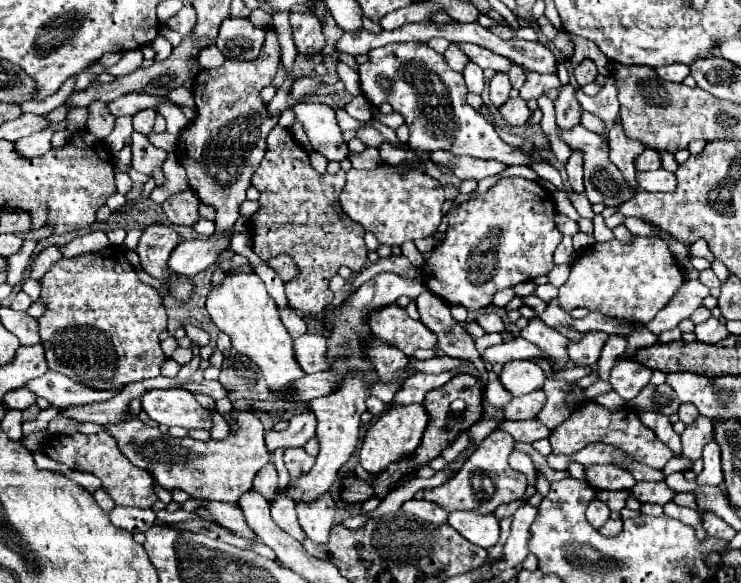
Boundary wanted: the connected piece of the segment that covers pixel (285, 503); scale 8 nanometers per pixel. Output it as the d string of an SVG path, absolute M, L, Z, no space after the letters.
M282 491L278 501L272 503L270 507L272 511L272 519L274 523L284 529L288 535L292 535L296 541L304 541L304 533L302 533L302 527L298 525L298 519L296 519L296 509L294 509L294 501L290 497L286 497L286 493Z

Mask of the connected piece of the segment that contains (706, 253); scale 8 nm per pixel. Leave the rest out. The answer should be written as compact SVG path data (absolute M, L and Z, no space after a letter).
M704 239L696 241L696 243L690 247L690 255L692 255L692 257L705 258L710 263L712 263L714 260L714 255L710 251L708 245L706 245L706 241L704 241Z

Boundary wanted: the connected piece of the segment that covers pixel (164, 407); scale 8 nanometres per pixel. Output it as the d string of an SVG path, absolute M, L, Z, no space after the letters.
M154 389L154 391L148 391L142 395L142 409L148 413L150 419L158 421L160 425L178 425L178 427L184 427L184 429L206 429L210 431L212 429L212 417L210 417L210 411L204 409L196 397L192 393L188 393L186 389Z

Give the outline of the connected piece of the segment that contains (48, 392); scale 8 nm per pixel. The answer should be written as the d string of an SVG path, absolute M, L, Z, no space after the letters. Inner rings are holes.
M46 371L42 377L30 381L28 387L34 389L34 393L38 397L48 399L50 405L60 407L60 409L70 407L70 405L86 405L86 403L104 401L104 399L110 399L114 393L120 393L124 389L124 387L110 389L110 391L86 389L84 385L78 385L78 383L70 381L68 377L64 377L62 373L54 373L54 371Z

